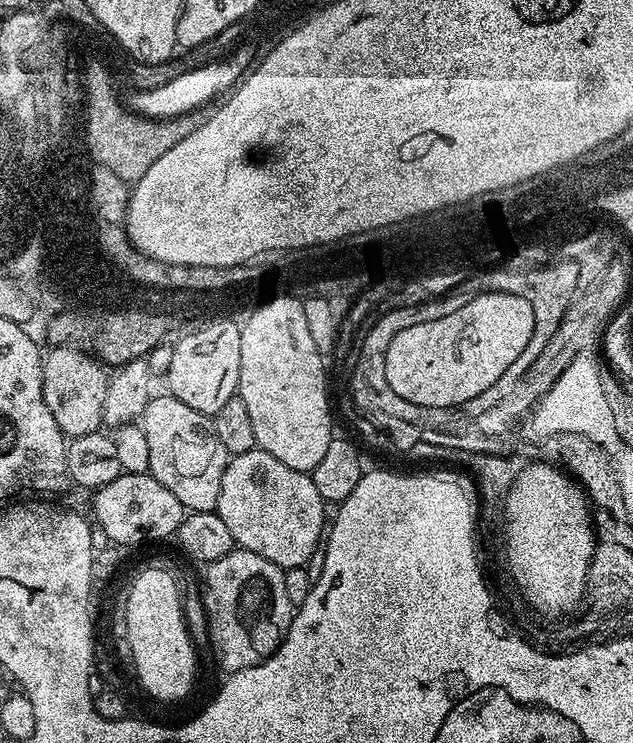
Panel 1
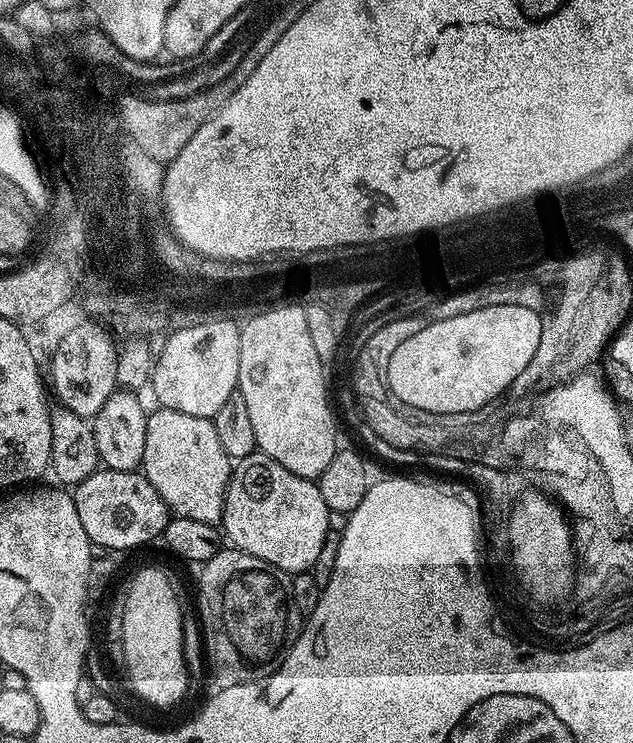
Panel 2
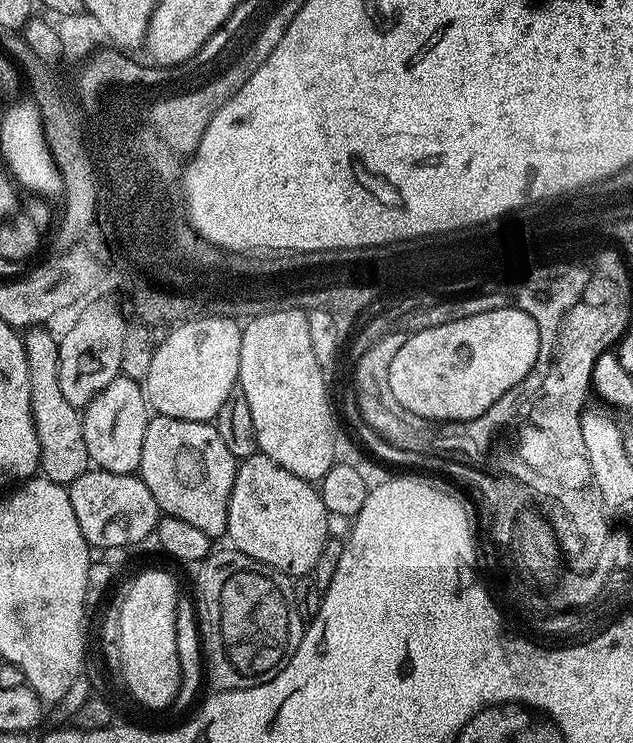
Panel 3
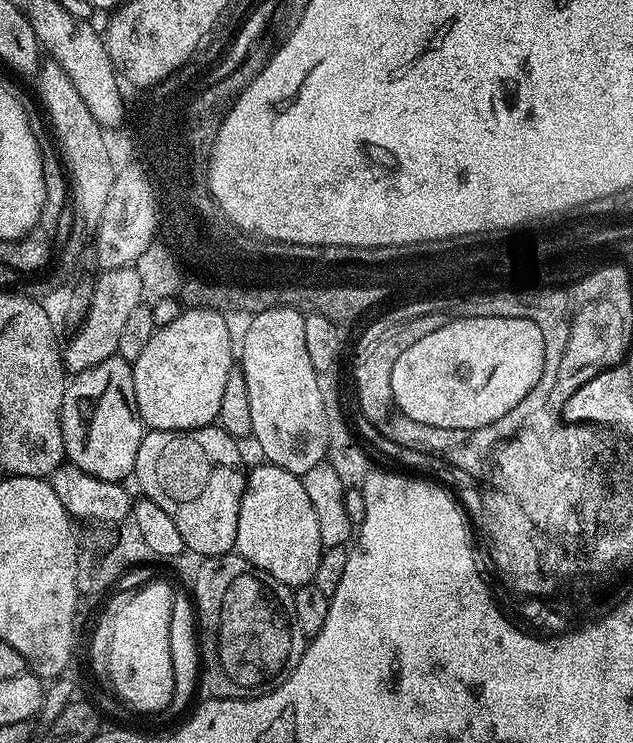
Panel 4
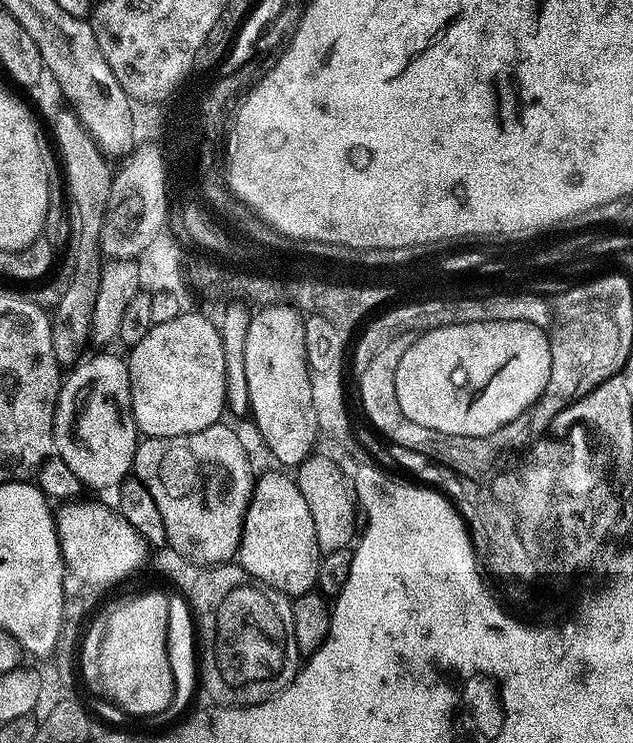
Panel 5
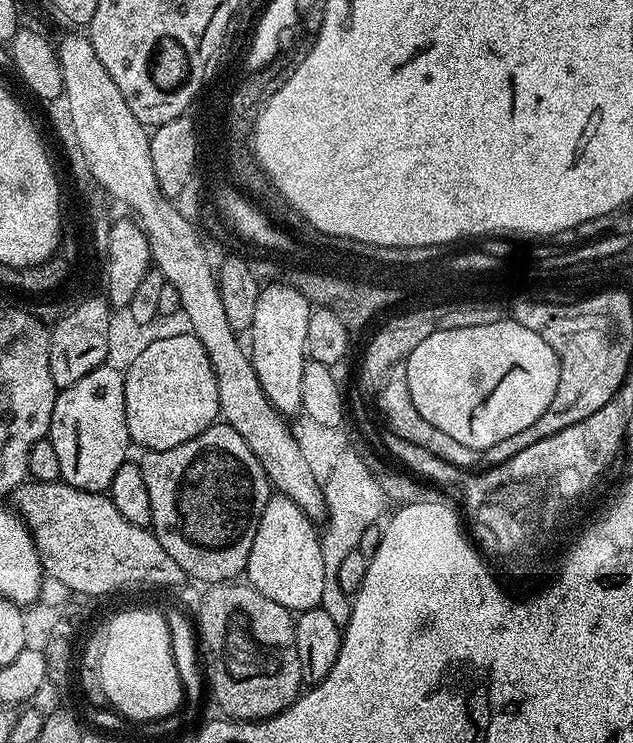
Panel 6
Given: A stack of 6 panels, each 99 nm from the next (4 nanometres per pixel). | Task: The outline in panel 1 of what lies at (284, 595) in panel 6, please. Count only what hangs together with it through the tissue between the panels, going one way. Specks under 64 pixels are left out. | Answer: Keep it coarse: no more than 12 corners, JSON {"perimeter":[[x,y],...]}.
{"perimeter":[[261,448],[229,459],[215,512],[280,568],[314,553],[324,499]]}

